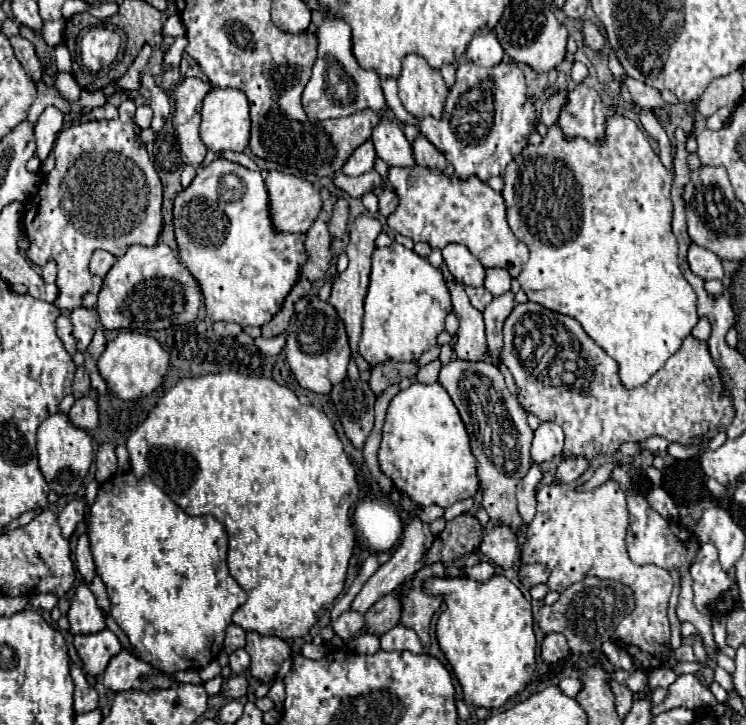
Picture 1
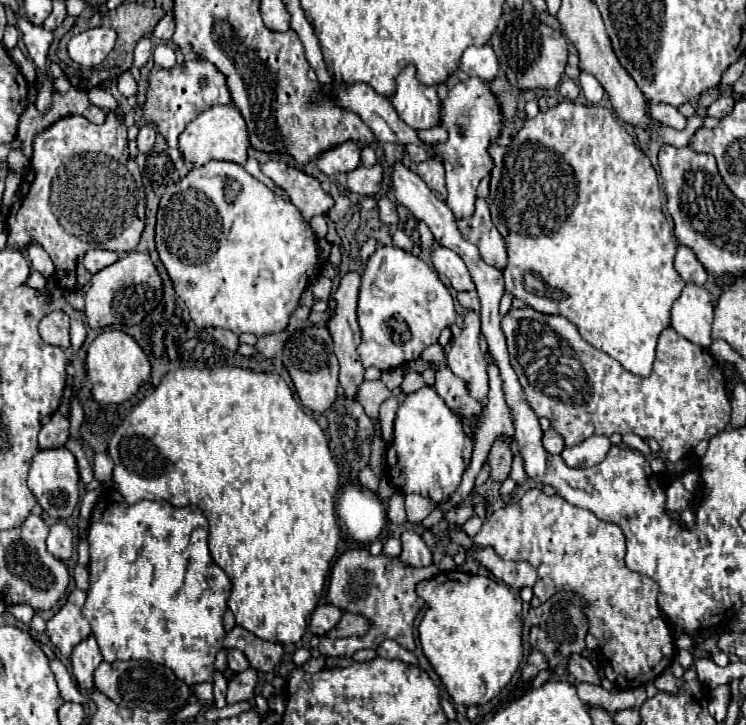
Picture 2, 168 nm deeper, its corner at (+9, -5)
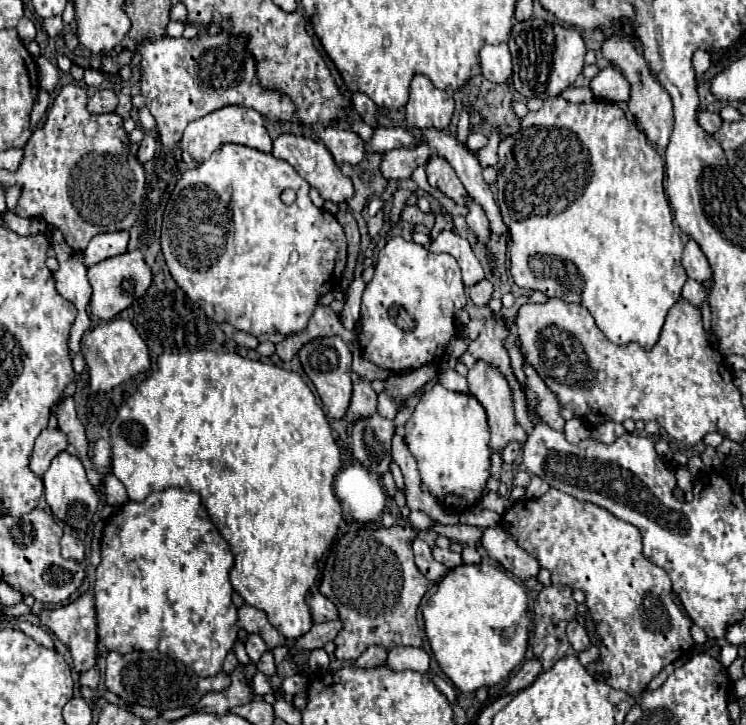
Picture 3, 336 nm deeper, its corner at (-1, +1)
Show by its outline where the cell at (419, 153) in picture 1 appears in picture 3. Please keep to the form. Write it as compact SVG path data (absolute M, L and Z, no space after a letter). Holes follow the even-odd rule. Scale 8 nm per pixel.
M433 155L427 163L427 177L431 187L437 187L441 193L451 197L457 205L465 205L467 191L461 185L459 177L455 175L453 167L445 159L439 159L437 155Z

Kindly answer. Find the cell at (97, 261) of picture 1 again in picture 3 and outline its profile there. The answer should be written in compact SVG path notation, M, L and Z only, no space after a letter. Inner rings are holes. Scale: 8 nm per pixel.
M129 231L95 235L83 253L83 263L87 267L93 267L109 257L123 255L127 251L127 243L129 243Z

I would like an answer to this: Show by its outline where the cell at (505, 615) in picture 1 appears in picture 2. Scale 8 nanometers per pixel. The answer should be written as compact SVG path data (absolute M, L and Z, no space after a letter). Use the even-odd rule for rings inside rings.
M459 569L421 581L417 593L429 605L419 623L419 641L431 667L457 705L491 701L513 677L521 659L521 607L507 585Z

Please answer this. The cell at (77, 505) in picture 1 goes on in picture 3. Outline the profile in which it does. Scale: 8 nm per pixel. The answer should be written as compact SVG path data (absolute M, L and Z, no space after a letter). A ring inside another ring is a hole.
M67 531L63 535L63 539L61 539L61 555L65 559L75 559L75 561L83 561L85 559L85 545L77 537L77 533Z

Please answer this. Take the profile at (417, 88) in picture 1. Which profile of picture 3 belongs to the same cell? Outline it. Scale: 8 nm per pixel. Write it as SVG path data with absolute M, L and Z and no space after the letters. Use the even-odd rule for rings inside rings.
M415 75L411 79L411 95L405 111L409 127L447 129L455 111L455 103L453 97L437 89L427 75Z

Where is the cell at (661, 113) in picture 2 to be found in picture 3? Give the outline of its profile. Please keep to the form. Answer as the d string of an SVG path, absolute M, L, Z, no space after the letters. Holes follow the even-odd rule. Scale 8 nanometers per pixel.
M699 109L697 111L697 123L707 131L707 133L715 133L721 127L721 117L713 111L707 109Z

